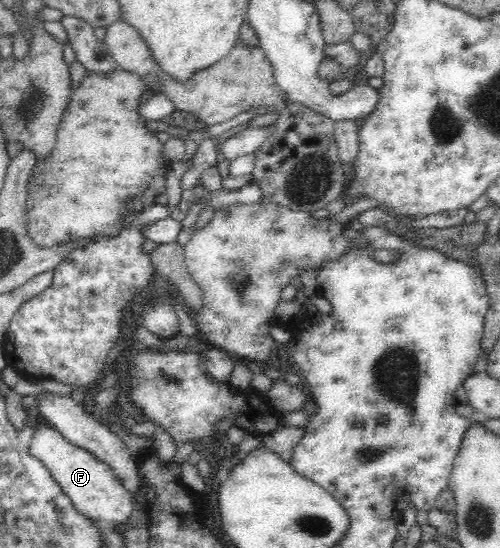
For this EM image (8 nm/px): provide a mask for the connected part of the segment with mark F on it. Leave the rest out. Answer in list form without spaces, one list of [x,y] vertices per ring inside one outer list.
[[[46,422],[35,425],[28,449],[32,457],[44,463],[44,467],[48,469],[52,479],[56,481],[56,484],[60,485],[60,489],[64,491],[64,494],[68,495],[68,500],[72,501],[74,509],[80,512],[80,515],[112,528],[127,522],[135,504],[134,494],[123,485],[123,482],[116,476],[114,469],[109,464],[106,464],[102,459],[96,458],[90,451],[66,441],[54,427],[46,424]]]

